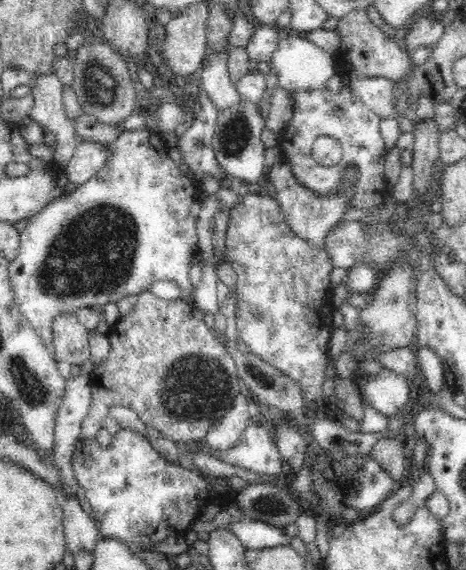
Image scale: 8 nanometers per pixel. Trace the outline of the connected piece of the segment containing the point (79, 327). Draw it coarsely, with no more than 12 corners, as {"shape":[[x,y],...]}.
{"shape":[[75,313],[53,322],[61,362],[88,368],[89,332]]}

